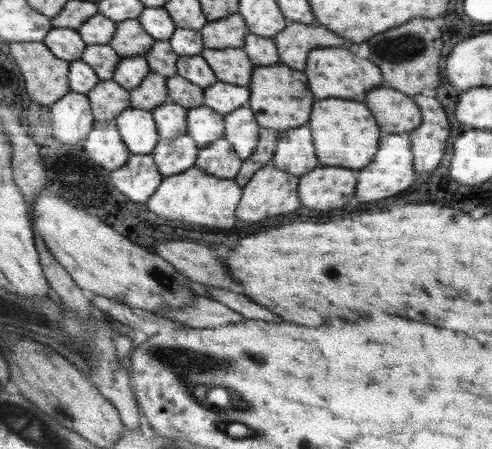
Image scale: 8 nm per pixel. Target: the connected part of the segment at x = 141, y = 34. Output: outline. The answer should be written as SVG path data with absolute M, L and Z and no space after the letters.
M136 18L118 22L117 31L109 44L122 58L126 58L134 55L144 56L155 42L156 39Z

